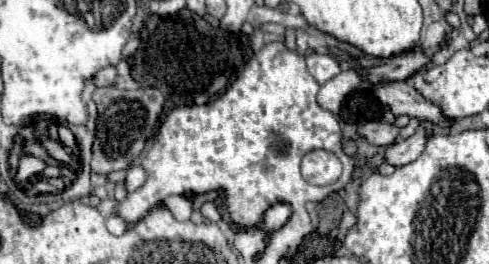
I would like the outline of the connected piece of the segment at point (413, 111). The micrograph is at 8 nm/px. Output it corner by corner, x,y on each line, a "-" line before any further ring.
395,81
389,85
373,85
373,91
377,95
377,99
383,105
389,105
393,109
393,115
407,115
407,117
415,117
421,123
433,123
439,127
451,127
453,119
445,117
441,107
427,101
413,85
409,85
407,81

